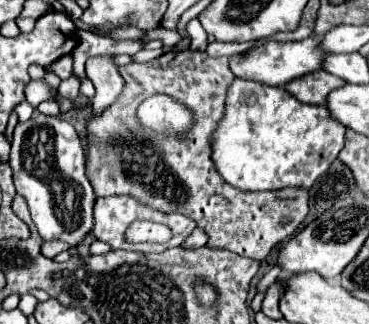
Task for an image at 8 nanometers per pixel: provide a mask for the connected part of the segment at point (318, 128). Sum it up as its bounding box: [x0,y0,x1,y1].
[211,79,345,191]

